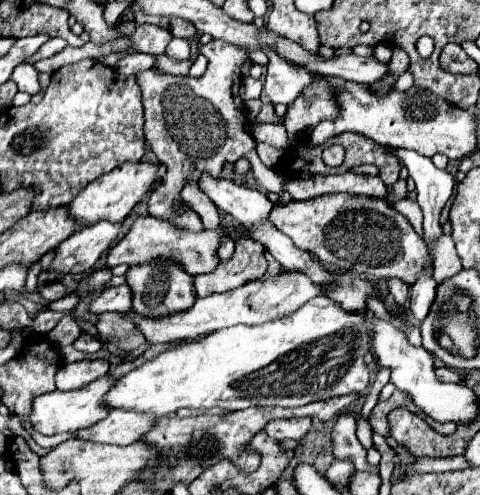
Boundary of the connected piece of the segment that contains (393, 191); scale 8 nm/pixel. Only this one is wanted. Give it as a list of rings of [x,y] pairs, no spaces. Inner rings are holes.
[[[398,179],[390,189],[388,189],[388,193],[386,193],[386,203],[388,205],[394,205],[396,201],[400,201],[400,199],[406,199],[408,197],[408,189],[406,189],[406,181],[404,179]]]

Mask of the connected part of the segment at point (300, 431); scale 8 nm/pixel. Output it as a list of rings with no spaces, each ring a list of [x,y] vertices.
[[[290,417],[290,419],[276,419],[270,421],[266,425],[266,433],[272,439],[302,439],[306,435],[306,431],[310,431],[312,427],[312,417]]]

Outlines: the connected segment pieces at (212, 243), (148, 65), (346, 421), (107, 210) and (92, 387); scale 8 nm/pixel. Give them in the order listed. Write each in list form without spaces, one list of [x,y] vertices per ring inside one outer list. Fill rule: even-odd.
[[[138,215],[130,227],[130,231],[108,251],[106,263],[108,267],[126,263],[126,265],[138,265],[146,263],[150,259],[174,259],[180,261],[186,267],[186,273],[190,275],[202,275],[210,273],[218,267],[218,245],[222,243],[224,237],[244,237],[248,235],[248,227],[244,225],[230,225],[230,223],[220,223],[216,229],[202,229],[198,233],[182,229],[174,225],[168,219],[156,219],[152,215]]]
[[[130,53],[128,57],[122,57],[118,63],[116,63],[116,71],[120,71],[120,75],[134,75],[138,71],[144,71],[148,69],[156,69],[156,59],[151,54],[143,53]]]
[[[342,411],[334,423],[332,429],[332,453],[334,457],[344,457],[344,459],[354,459],[356,469],[360,471],[372,471],[378,473],[378,467],[370,467],[366,463],[366,449],[358,443],[356,439],[356,417],[354,413]]]
[[[141,161],[132,163],[124,163],[111,172],[104,174],[96,181],[88,183],[78,195],[76,199],[68,205],[68,213],[70,217],[80,225],[80,227],[88,227],[94,225],[98,221],[110,221],[110,223],[122,223],[124,217],[132,211],[132,207],[154,187],[154,183],[158,183],[158,179],[162,179],[162,175],[167,172],[167,167],[163,163],[146,163]]]
[[[104,375],[102,379],[92,381],[90,385],[76,391],[52,391],[46,395],[38,395],[36,399],[32,399],[32,413],[28,415],[28,423],[34,427],[34,431],[42,435],[56,435],[56,433],[68,433],[90,427],[108,415],[106,407],[98,407],[98,403],[114,383],[116,379]]]

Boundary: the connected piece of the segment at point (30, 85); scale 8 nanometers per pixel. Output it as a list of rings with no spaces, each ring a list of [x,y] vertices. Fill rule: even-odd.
[[[22,63],[22,65],[18,65],[16,69],[14,69],[14,73],[12,73],[12,79],[16,81],[16,85],[18,85],[18,91],[26,91],[26,93],[30,93],[30,95],[36,95],[36,93],[40,93],[40,81],[38,81],[38,71],[34,71],[34,67],[32,65],[28,65],[28,63]]]

